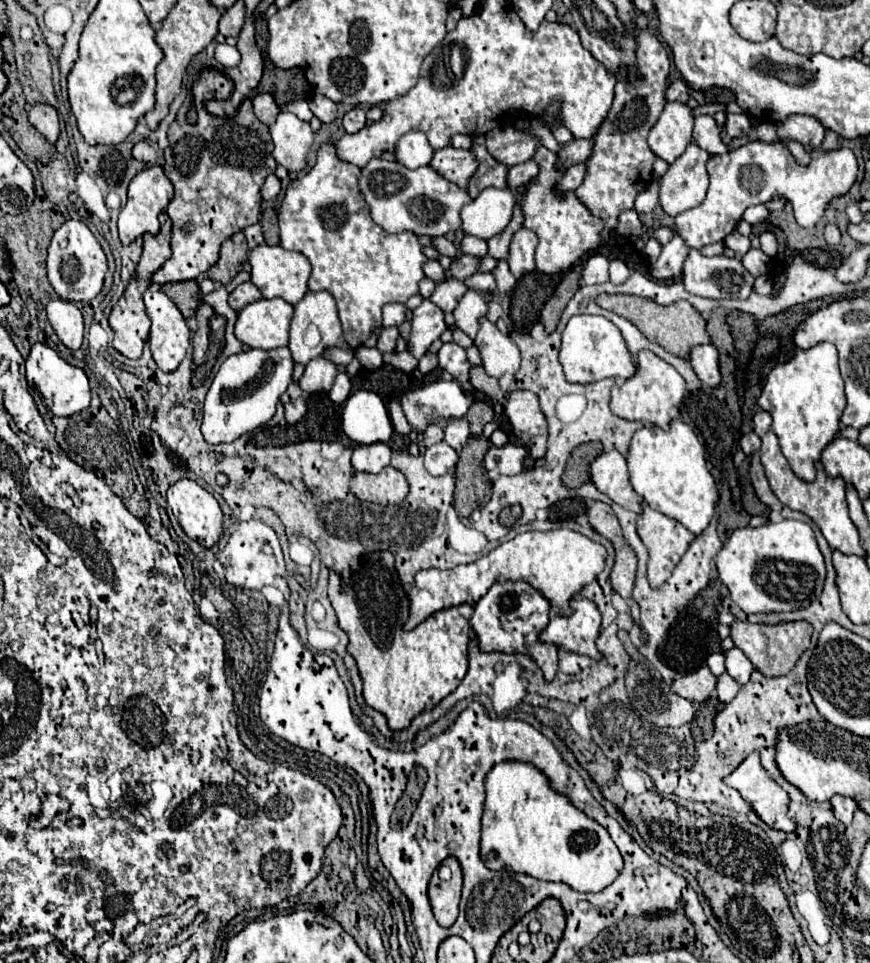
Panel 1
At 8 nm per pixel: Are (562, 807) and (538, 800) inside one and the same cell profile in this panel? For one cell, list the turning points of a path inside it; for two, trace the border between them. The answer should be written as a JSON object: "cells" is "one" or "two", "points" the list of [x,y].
{"cells":"one","points":[[549,807]]}

